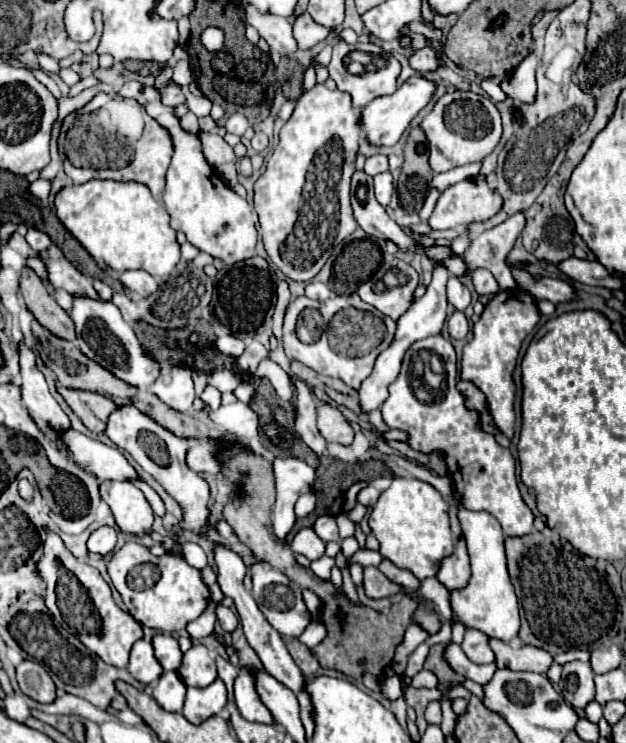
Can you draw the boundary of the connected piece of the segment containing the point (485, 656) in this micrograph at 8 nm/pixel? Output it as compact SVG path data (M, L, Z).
M469 627L465 631L465 639L461 643L461 649L465 651L465 655L473 663L493 663L495 661L495 655L489 647L489 635L485 635L483 631Z

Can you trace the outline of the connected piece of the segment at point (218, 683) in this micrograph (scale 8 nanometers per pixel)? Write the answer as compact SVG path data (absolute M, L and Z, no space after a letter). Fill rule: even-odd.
M215 679L211 685L197 689L197 687L187 687L187 697L185 697L185 707L183 715L191 723L201 723L213 715L219 715L221 709L227 703L227 691L221 679Z

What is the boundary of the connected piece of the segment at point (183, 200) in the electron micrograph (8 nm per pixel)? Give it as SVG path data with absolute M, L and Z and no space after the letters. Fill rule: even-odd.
M127 81L119 89L119 95L137 99L145 107L145 111L159 125L163 125L173 137L175 155L173 155L171 167L167 171L167 187L165 187L165 193L163 193L163 203L165 203L167 213L171 217L171 227L175 231L183 231L187 235L189 243L193 243L201 251L205 251L213 257L219 257L229 265L253 257L255 255L255 243L257 243L253 209L233 189L225 187L223 181L221 181L221 189L215 187L217 175L201 153L199 137L191 135L191 133L185 133L181 129L179 119L173 115L173 109L165 107L161 103L159 91L155 87L143 85L139 81Z

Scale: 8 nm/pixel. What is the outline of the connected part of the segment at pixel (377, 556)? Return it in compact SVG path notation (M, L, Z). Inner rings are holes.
M359 549L351 558L350 565L359 563L363 566L375 566L378 567L383 560L379 551L373 551L369 549Z

